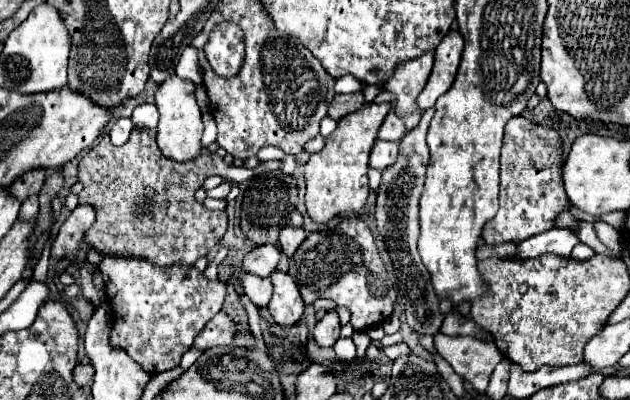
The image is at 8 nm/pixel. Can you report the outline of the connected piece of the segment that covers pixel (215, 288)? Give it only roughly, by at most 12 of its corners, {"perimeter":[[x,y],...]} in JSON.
{"perimeter":[[105,256],[111,340],[149,374],[179,366],[225,282]]}

